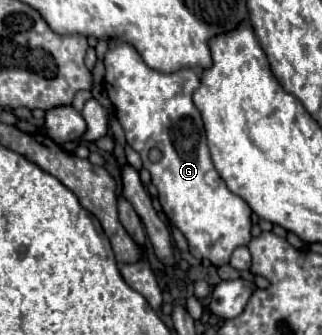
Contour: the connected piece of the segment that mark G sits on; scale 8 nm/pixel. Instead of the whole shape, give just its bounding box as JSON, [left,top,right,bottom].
[104,41,252,267]

